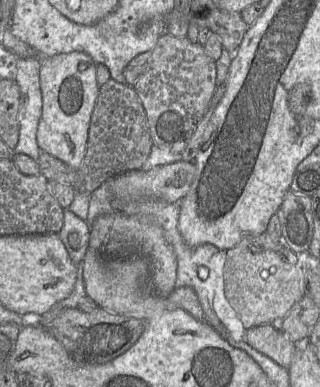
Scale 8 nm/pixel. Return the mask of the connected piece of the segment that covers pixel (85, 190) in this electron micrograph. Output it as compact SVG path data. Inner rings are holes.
M110 78L99 87L91 115L85 156L78 170L76 193L89 196L113 176L141 169L152 146L147 116L137 93L132 86Z

